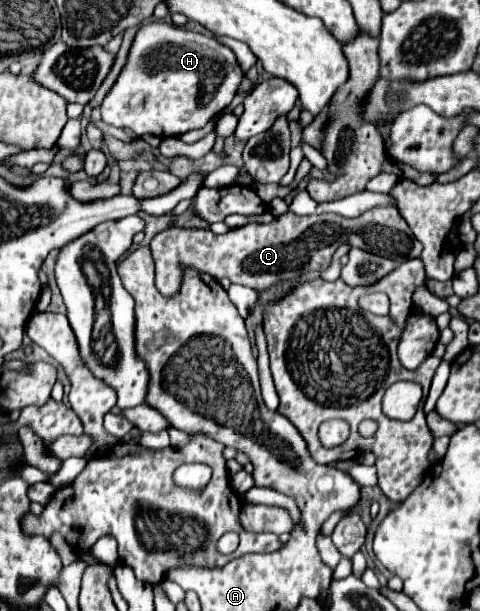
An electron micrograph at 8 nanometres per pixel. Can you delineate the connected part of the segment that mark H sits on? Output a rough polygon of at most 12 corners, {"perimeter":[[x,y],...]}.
{"perimeter":[[153,21],[101,105],[139,137],[205,127],[239,65],[215,37]]}

